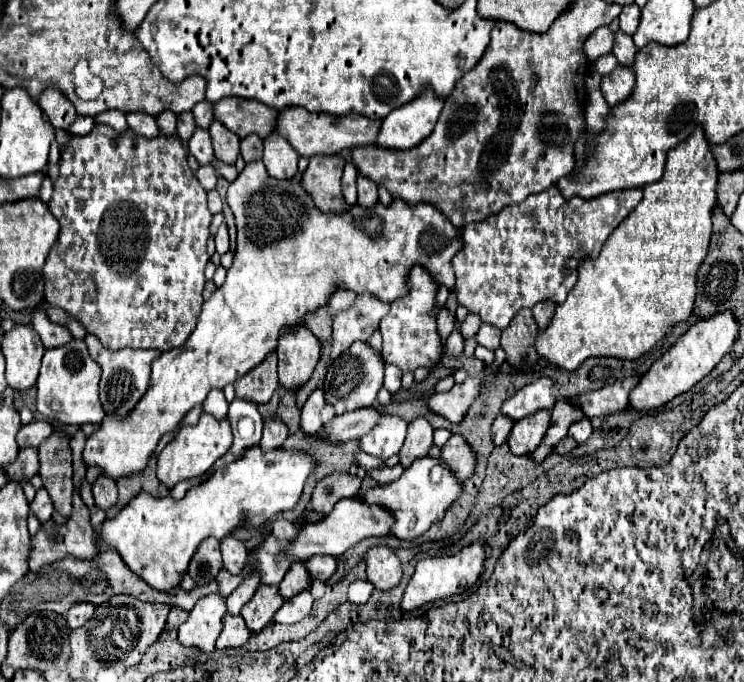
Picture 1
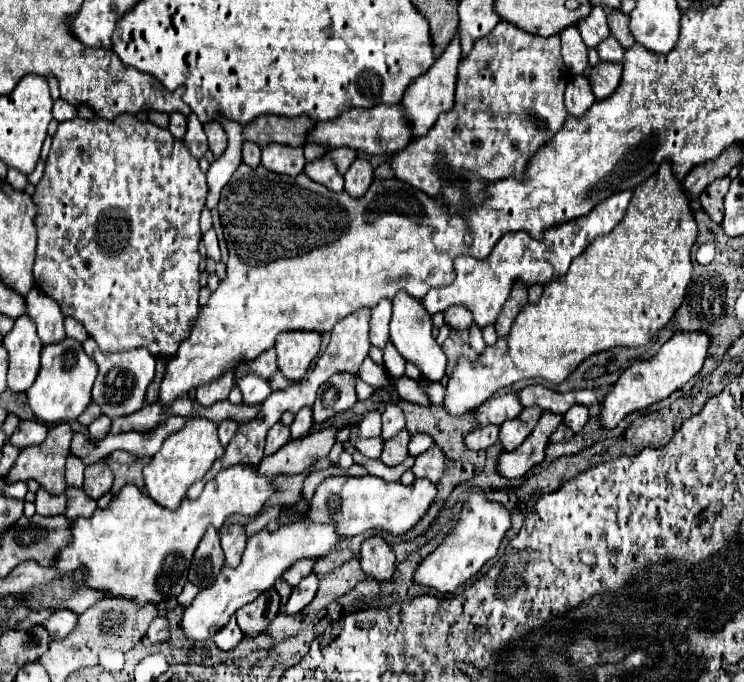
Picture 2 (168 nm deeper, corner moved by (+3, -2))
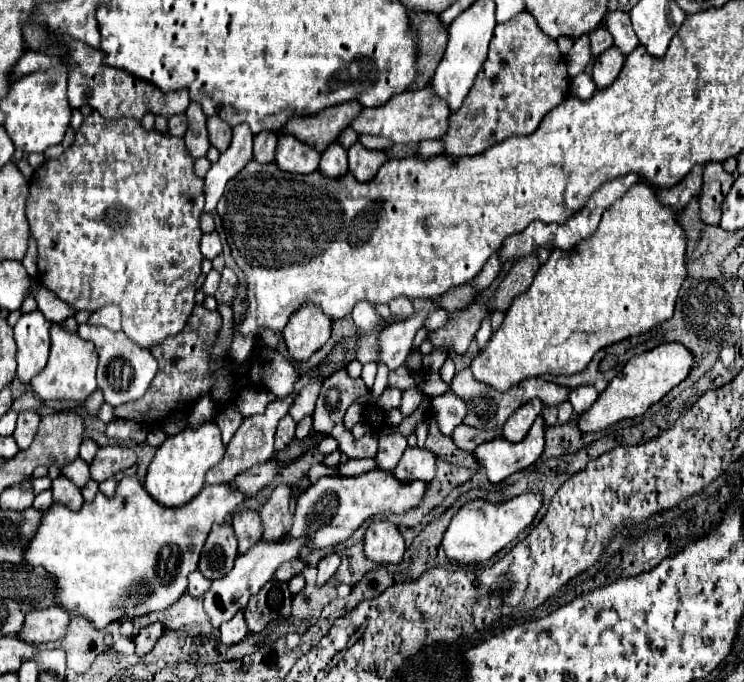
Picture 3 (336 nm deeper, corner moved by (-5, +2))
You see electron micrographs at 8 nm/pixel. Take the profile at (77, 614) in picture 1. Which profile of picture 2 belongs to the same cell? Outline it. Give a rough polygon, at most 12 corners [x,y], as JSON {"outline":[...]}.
{"outline":[[56,610],[42,624],[52,640],[64,640],[78,614]]}

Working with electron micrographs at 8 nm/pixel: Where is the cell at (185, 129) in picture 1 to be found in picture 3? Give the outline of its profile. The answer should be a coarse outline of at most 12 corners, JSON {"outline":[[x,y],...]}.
{"outline":[[184,114],[168,118],[168,134],[184,136],[188,118]]}

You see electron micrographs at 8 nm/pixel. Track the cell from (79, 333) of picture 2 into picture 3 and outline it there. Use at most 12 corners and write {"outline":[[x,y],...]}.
{"outline":[[106,306],[90,314],[88,324],[120,330],[120,310]]}

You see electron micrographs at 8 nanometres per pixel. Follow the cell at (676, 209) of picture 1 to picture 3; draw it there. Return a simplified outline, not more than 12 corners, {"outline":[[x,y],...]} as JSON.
{"outline":[[638,182],[472,358],[498,392],[672,318],[676,210]]}

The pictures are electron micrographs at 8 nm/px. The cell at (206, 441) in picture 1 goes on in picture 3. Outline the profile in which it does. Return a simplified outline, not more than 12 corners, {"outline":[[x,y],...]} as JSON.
{"outline":[[216,422],[166,438],[144,488],[184,506],[224,458]]}

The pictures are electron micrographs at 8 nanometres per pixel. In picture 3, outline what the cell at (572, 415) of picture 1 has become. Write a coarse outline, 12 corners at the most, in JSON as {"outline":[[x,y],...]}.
{"outline":[[544,418],[522,442],[494,438],[474,450],[492,484],[544,452]]}

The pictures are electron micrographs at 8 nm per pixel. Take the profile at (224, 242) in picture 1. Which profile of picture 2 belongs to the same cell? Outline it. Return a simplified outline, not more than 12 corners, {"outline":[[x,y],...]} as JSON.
{"outline":[[204,232],[206,254],[212,260],[220,260],[220,248],[216,232]]}

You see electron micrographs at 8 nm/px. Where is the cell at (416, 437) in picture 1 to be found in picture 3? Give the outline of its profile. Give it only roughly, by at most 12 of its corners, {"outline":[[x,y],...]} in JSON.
{"outline":[[380,434],[378,468],[392,472],[408,442],[400,434]]}

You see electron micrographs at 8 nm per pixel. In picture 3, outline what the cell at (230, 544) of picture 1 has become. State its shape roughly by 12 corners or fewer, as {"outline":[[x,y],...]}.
{"outline":[[254,510],[234,514],[238,552],[248,552],[262,538]]}

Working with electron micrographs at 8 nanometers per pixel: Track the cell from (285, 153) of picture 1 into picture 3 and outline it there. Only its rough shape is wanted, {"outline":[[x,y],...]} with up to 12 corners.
{"outline":[[294,136],[278,138],[280,170],[316,172],[320,154]]}

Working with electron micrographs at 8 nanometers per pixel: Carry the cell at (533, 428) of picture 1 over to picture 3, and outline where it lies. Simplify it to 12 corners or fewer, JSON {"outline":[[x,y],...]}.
{"outline":[[544,404],[520,406],[502,426],[506,440],[520,442]]}

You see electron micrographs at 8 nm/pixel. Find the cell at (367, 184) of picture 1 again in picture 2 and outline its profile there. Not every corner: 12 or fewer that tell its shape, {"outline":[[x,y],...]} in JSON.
{"outline":[[356,158],[344,174],[344,190],[360,198],[368,190],[374,168]]}

